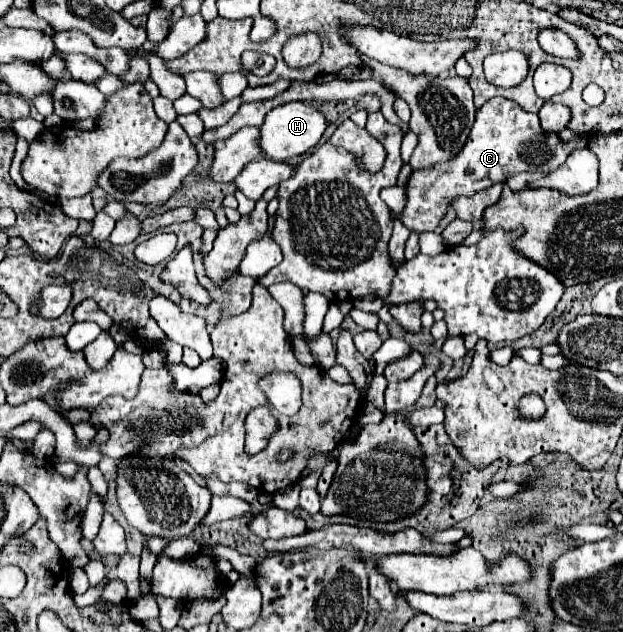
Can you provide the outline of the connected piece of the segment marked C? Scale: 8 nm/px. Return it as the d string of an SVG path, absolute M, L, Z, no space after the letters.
M493 98L477 110L471 134L455 160L411 174L407 182L407 206L397 218L409 230L435 230L453 198L471 196L497 182L507 182L509 176L519 172L549 174L553 168L559 168L575 148L585 144L587 140L583 138L563 142L555 132L545 132L541 128L537 114L525 112L513 100Z

